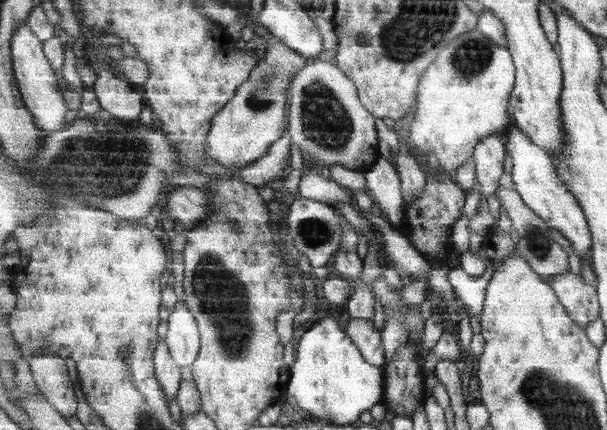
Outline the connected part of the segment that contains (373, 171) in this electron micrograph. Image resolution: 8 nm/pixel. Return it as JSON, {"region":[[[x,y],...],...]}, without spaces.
{"region":[[[380,156],[365,176],[368,195],[378,203],[389,222],[395,227],[400,226],[405,219],[406,203],[396,164]]]}

